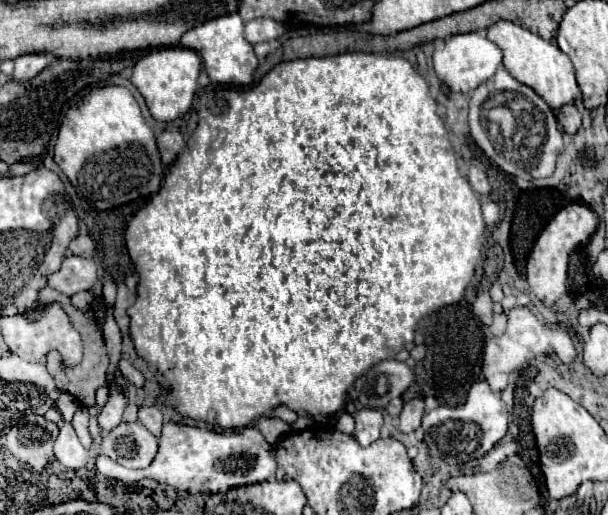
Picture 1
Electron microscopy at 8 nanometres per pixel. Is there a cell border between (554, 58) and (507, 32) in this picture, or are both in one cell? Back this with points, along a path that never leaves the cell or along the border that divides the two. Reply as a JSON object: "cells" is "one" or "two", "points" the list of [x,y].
{"cells":"one","points":[[528,54]]}

